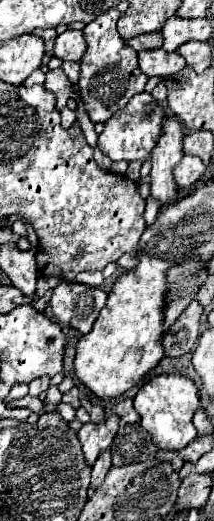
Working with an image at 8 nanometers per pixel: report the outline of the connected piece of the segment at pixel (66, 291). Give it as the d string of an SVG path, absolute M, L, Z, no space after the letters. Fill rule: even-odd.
M60 281L52 289L50 307L56 323L72 327L78 333L86 335L90 333L100 309L106 305L106 299L108 295L98 287Z

